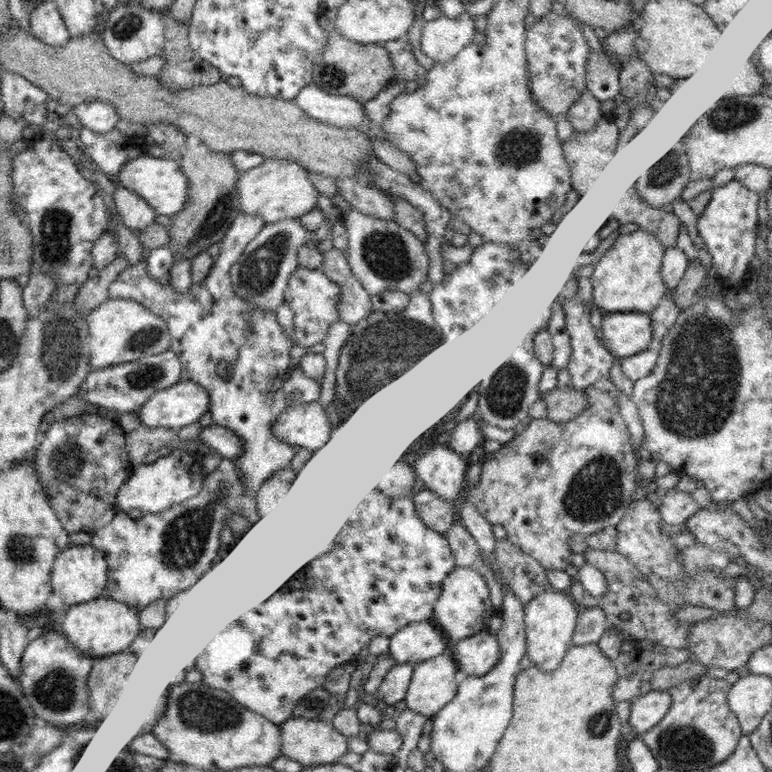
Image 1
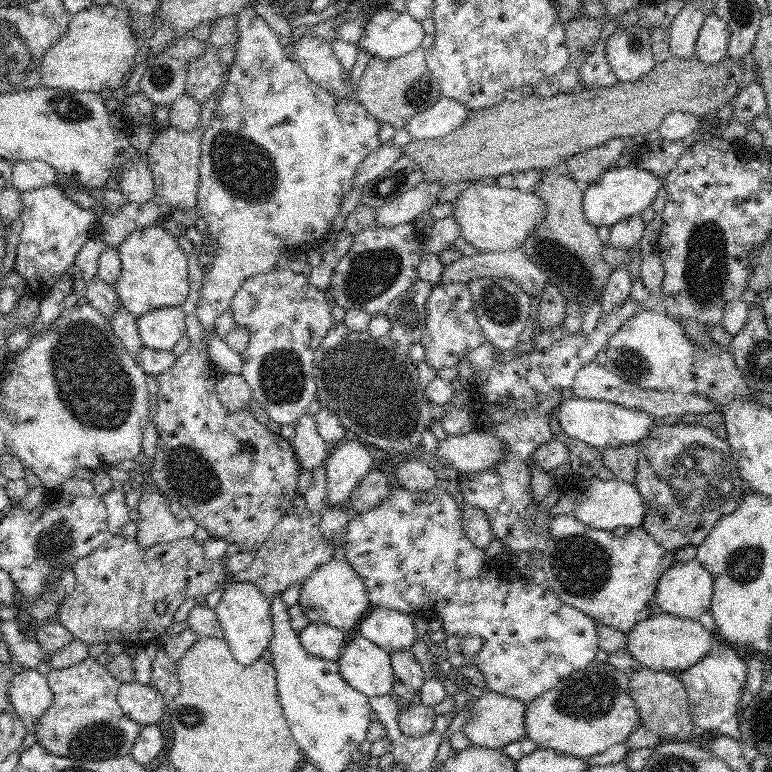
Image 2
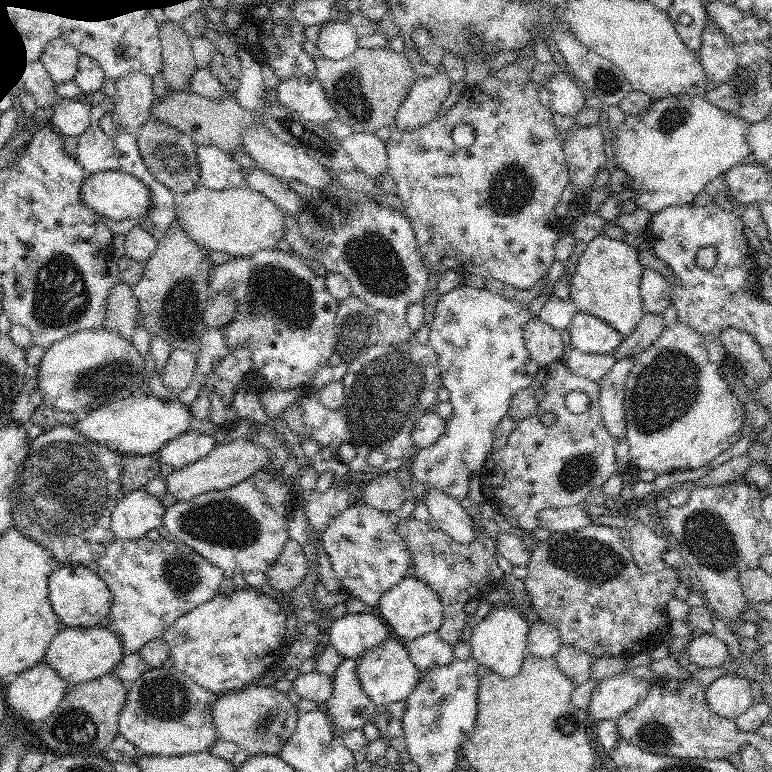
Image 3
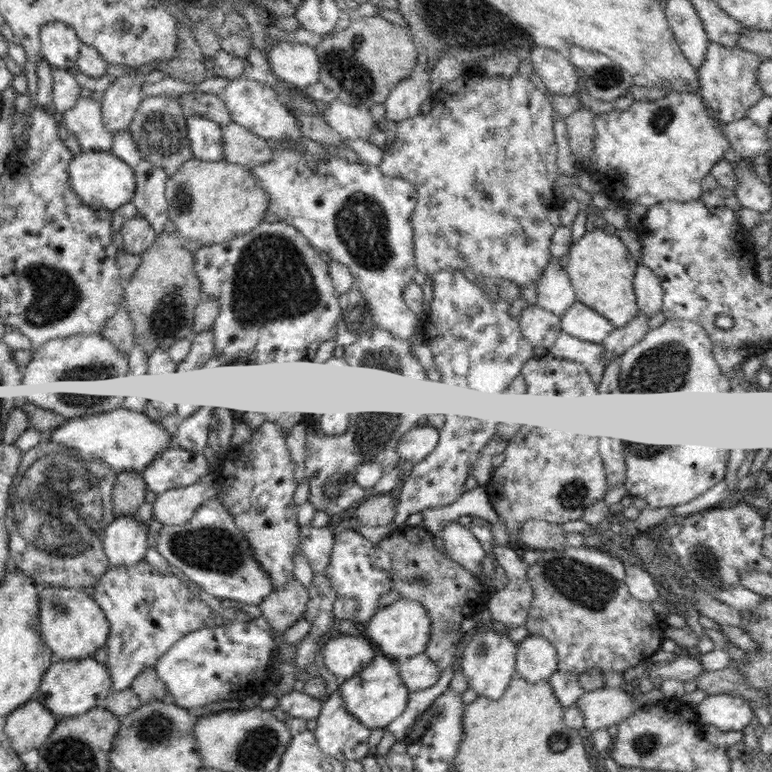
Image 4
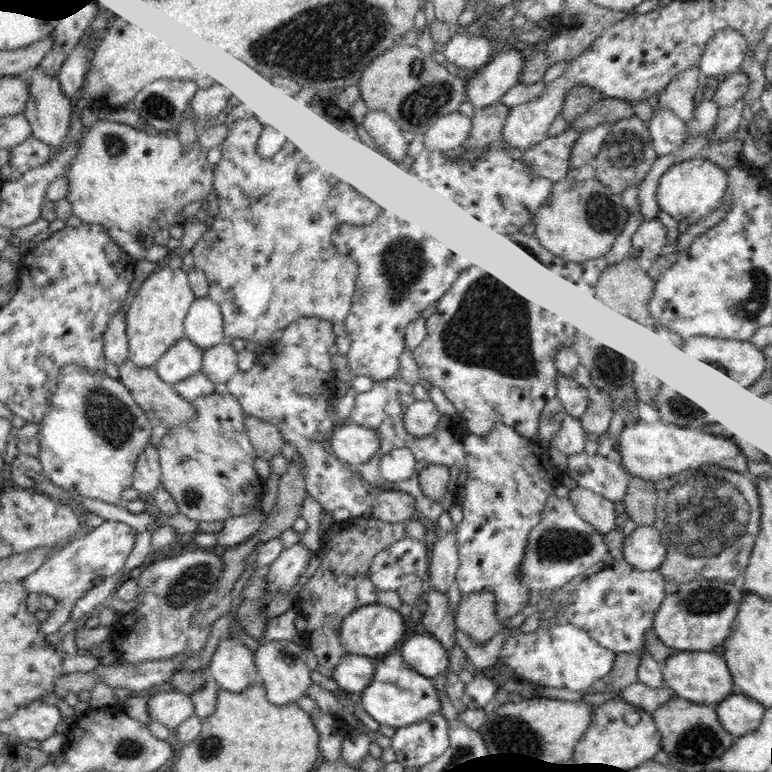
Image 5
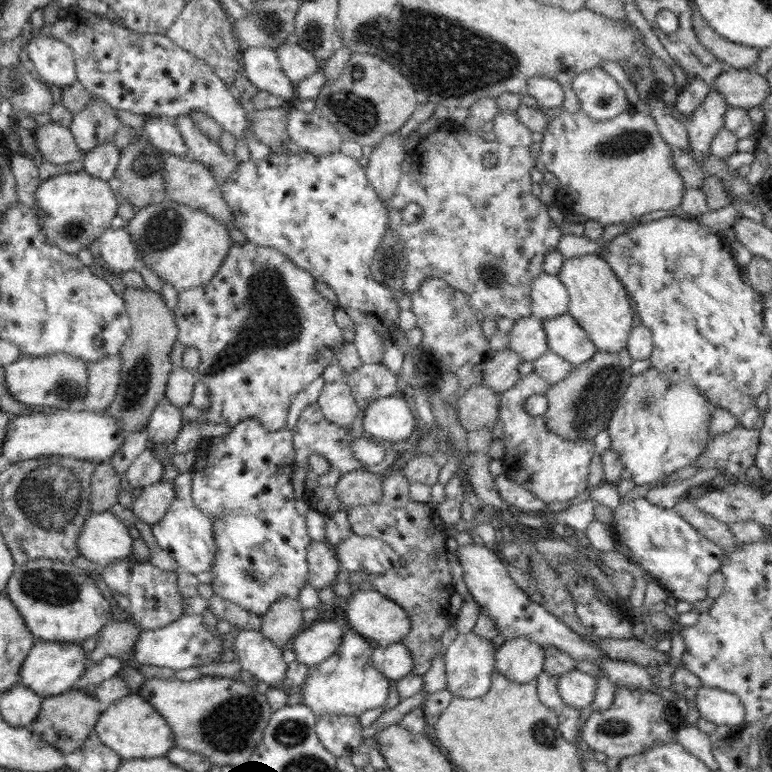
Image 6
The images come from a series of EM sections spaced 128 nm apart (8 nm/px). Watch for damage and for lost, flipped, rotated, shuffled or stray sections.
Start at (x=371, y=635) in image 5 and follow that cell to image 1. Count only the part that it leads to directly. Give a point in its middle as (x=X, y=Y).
(x=465, y=608)

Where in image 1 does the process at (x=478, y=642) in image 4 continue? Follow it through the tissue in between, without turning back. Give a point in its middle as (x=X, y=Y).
(x=550, y=619)

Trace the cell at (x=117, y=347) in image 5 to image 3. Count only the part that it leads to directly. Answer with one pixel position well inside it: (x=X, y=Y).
(x=656, y=291)

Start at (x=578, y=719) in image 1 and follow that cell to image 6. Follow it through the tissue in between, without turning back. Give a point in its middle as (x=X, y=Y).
(x=510, y=744)

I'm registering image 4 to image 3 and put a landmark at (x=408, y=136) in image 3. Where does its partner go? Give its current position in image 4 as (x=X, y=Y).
(x=408, y=108)

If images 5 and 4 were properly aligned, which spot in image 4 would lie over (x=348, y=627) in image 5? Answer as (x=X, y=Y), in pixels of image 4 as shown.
(x=413, y=629)

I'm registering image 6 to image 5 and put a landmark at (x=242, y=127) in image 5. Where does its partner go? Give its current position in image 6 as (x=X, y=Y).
(x=520, y=113)

